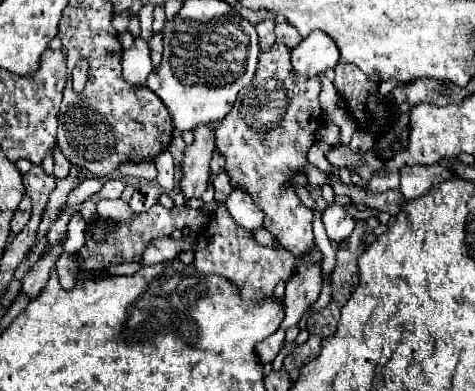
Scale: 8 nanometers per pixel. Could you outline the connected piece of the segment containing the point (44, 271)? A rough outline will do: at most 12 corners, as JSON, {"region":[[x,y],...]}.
{"region":[[63,243],[23,277],[21,293],[29,299],[41,293],[49,281],[51,267],[63,253]]}

